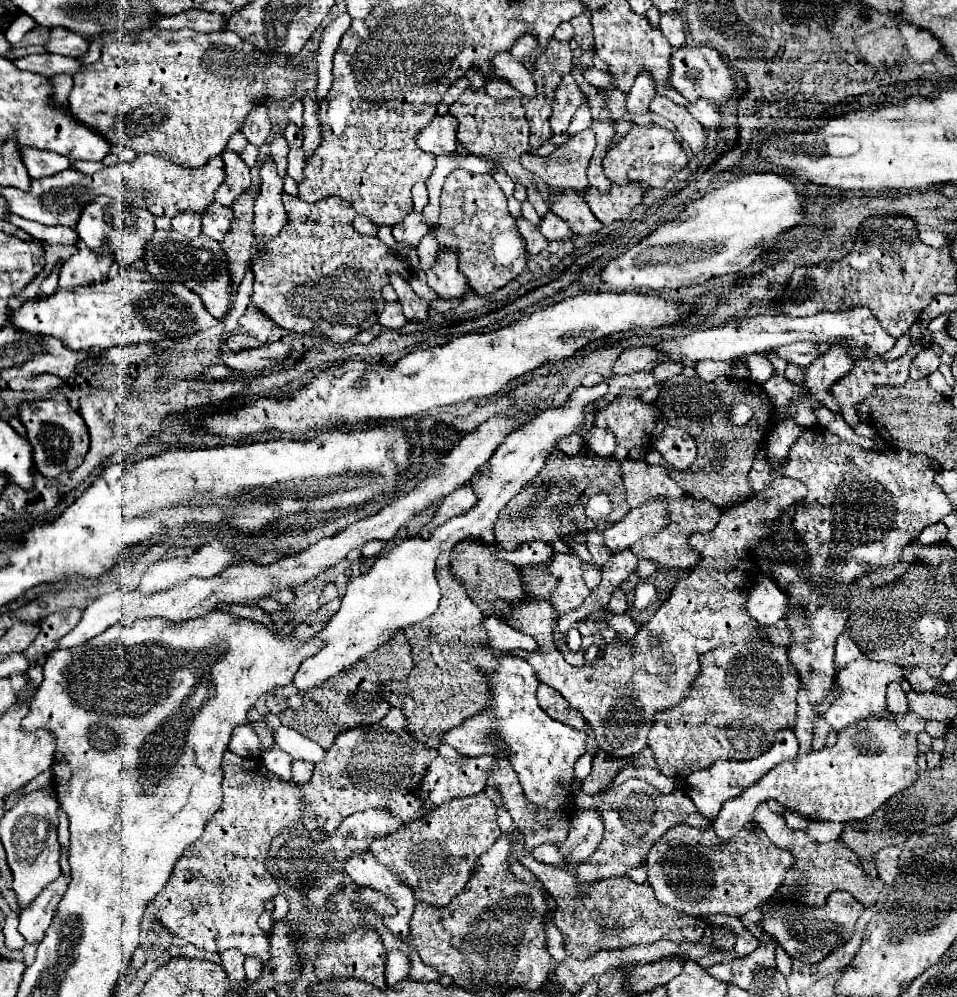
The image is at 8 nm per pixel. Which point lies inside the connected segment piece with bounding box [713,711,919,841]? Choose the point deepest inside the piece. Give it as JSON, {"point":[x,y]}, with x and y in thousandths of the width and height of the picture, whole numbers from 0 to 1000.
{"point":[909,765]}

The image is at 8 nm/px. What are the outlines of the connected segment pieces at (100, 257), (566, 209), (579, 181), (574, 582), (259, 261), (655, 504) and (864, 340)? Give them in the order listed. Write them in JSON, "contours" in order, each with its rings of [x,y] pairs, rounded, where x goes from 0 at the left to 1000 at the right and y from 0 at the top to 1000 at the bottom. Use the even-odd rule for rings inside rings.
{"contours":[[[[108,244],[108,248],[103,252],[80,250],[80,254],[76,254],[64,270],[62,288],[74,290],[80,286],[110,282],[116,266],[118,266],[116,248],[112,248],[112,244]]],[[[574,192],[574,212],[592,222],[601,236],[615,236],[630,228],[607,196],[580,196],[580,192]]],[[[611,129],[592,143],[582,147],[574,157],[557,157],[546,155],[544,165],[557,176],[565,178],[578,190],[599,190],[609,192],[615,188],[613,184],[613,165],[622,149],[622,133],[620,129]]],[[[580,555],[580,559],[576,561],[576,575],[584,579],[584,587],[574,603],[586,615],[603,611],[618,597],[611,583],[607,581],[607,569],[603,561]]],[[[296,194],[296,204],[302,218],[300,228],[292,236],[275,240],[277,248],[269,252],[269,260],[262,266],[266,276],[262,296],[264,306],[289,322],[289,326],[296,330],[306,330],[310,334],[327,330],[346,338],[350,344],[367,342],[375,332],[381,332],[394,324],[402,306],[398,288],[406,284],[406,274],[417,274],[415,268],[421,272],[421,266],[404,252],[402,244],[390,238],[379,238],[369,230],[371,210],[367,204],[358,204],[358,200],[344,196],[342,200],[333,202],[333,206],[323,206],[302,194]]],[[[687,498],[670,509],[659,511],[651,523],[643,525],[636,533],[632,533],[630,545],[638,553],[649,553],[668,541],[687,537],[693,529],[697,529],[697,525],[697,501]]],[[[889,308],[885,312],[858,312],[847,318],[822,318],[822,316],[789,316],[789,318],[774,318],[749,328],[728,330],[722,336],[689,342],[682,346],[684,352],[695,356],[703,364],[712,364],[712,360],[732,362],[732,360],[745,360],[745,362],[760,362],[770,356],[783,356],[783,354],[795,354],[814,346],[824,346],[831,342],[854,342],[854,344],[875,344],[883,342],[896,350],[902,352],[902,348],[908,348],[908,358],[914,354],[925,354],[935,346],[935,340],[927,336],[918,322],[906,312],[906,308]]]]}

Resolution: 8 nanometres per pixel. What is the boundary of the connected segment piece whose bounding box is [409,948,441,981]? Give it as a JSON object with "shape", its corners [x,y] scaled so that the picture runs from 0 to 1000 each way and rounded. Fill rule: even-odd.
{"shape":[[[431,951],[428,952],[429,962],[427,962],[427,966],[429,966],[429,974],[427,974],[427,982],[429,984],[459,984],[461,978],[455,972],[440,966],[437,956]]]}

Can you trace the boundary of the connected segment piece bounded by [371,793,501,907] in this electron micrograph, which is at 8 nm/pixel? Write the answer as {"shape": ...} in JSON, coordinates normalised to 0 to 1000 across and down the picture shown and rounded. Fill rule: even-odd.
{"shape":[[[501,795],[494,799],[471,801],[463,807],[459,807],[457,811],[448,813],[444,819],[434,821],[434,825],[425,825],[425,827],[417,829],[413,836],[390,844],[388,856],[404,872],[413,874],[413,878],[417,878],[417,882],[421,882],[425,888],[429,888],[434,904],[450,906],[452,910],[465,910],[475,898],[480,898],[480,894],[484,894],[484,888],[488,888],[488,882],[492,882],[492,878],[494,878],[494,870],[496,870],[501,858],[505,858],[519,844],[521,838],[524,838],[524,834],[519,827],[519,809],[507,799],[507,795]]]}

